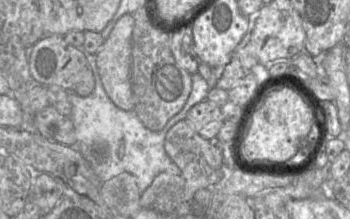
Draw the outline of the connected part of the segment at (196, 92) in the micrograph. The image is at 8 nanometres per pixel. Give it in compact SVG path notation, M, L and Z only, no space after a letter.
M92 72L95 87L90 95L80 96L68 91L71 104L69 118L74 126L77 149L88 161L98 180L104 182L122 172L128 172L136 178L141 194L161 172L180 175L180 169L165 152L165 136L173 125L186 118L187 112L195 104L206 99L210 87L205 79L198 73L191 75L192 88L183 108L168 120L162 130L152 131L144 126L133 111L118 108L106 94L98 72Z

